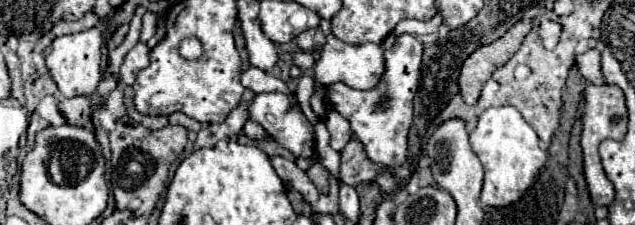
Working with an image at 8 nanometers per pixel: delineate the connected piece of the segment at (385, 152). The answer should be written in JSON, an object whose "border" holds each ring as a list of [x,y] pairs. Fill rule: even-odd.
{"border":[[[412,34],[396,38],[394,46],[384,52],[386,74],[374,90],[354,90],[342,82],[328,86],[328,104],[350,120],[352,136],[358,138],[370,160],[384,166],[402,164],[406,160],[406,138],[412,126],[412,100],[418,90],[420,64],[422,64],[422,42]]]}

